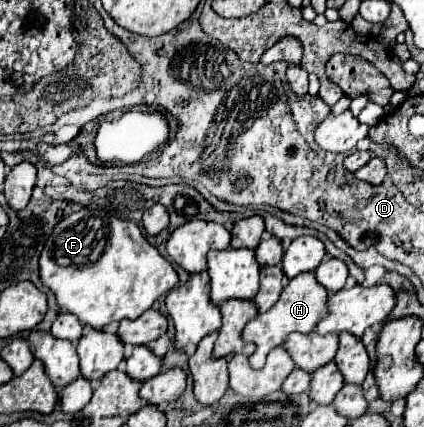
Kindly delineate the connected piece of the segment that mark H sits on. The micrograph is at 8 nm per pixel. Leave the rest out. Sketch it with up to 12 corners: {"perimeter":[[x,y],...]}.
{"perimeter":[[314,272],[288,280],[280,300],[250,320],[250,366],[292,332],[312,332],[328,316],[328,292]]}

